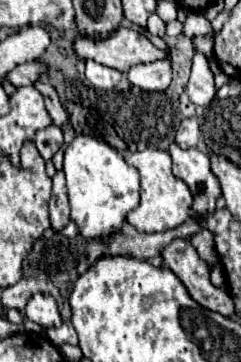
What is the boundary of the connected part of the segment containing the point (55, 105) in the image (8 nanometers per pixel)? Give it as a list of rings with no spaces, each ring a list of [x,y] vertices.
[[[38,82],[38,84],[34,84],[34,86],[48,98],[48,116],[52,118],[54,126],[64,128],[64,126],[68,124],[68,112],[66,112],[66,108],[60,104],[60,98],[58,98],[56,90],[54,90],[52,86],[48,86],[48,84],[42,84],[42,82]]]

